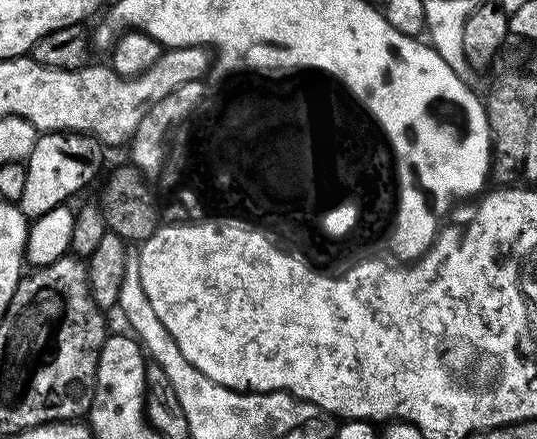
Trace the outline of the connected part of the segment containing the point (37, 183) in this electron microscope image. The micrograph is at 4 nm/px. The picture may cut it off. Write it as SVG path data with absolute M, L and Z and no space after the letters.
M45 131L37 134L36 144L26 160L26 185L19 201L20 212L29 220L37 219L50 209L65 206L71 195L76 195L96 174L104 163L100 140L82 131Z

